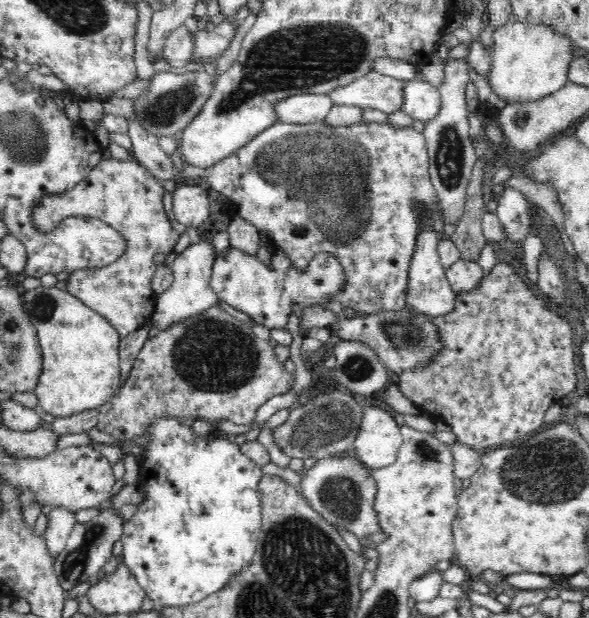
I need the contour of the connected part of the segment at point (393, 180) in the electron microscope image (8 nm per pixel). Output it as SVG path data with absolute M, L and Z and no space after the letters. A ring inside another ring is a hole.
M278 121L272 127L268 127L253 137L246 145L237 149L234 153L220 158L220 161L214 162L207 168L206 177L211 189L225 195L232 201L238 203L239 215L254 225L258 231L268 238L271 247L282 248L288 257L294 262L296 268L303 268L308 265L312 256L316 252L332 252L344 266L346 278L348 278L348 287L344 289L342 295L336 297L344 307L354 309L358 314L373 314L376 312L388 310L399 310L407 305L406 295L408 293L409 263L414 249L416 233L418 233L417 207L422 204L432 212L432 222L434 222L435 231L443 235L444 219L442 212L438 208L438 199L433 185L429 180L428 173L428 156L423 135L415 131L412 126L400 128L387 123L365 123L348 126L348 127L325 127L323 123L314 124L289 124Z

